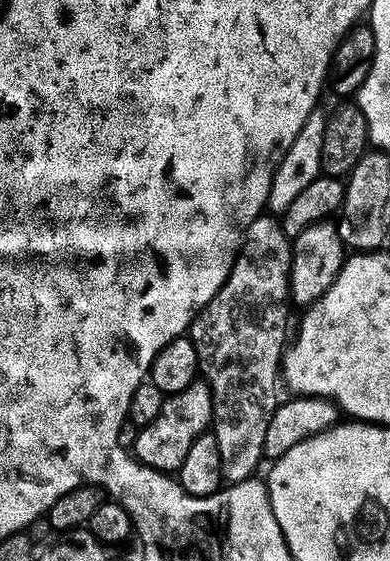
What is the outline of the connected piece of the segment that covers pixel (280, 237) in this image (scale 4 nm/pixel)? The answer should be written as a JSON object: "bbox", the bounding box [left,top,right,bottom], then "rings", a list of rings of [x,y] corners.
{"bbox":[188,214,292,484],"rings":[[[274,214],[257,216],[252,226],[248,226],[246,239],[242,241],[242,251],[238,253],[229,278],[202,307],[188,329],[190,341],[196,346],[201,379],[210,385],[214,407],[212,431],[219,446],[222,479],[230,484],[249,480],[257,473],[254,471],[258,463],[264,460],[264,438],[267,437],[269,423],[280,405],[280,365],[288,344],[286,315],[291,308],[289,303],[285,304],[290,296],[291,255],[292,240],[283,230],[279,217]]]}

